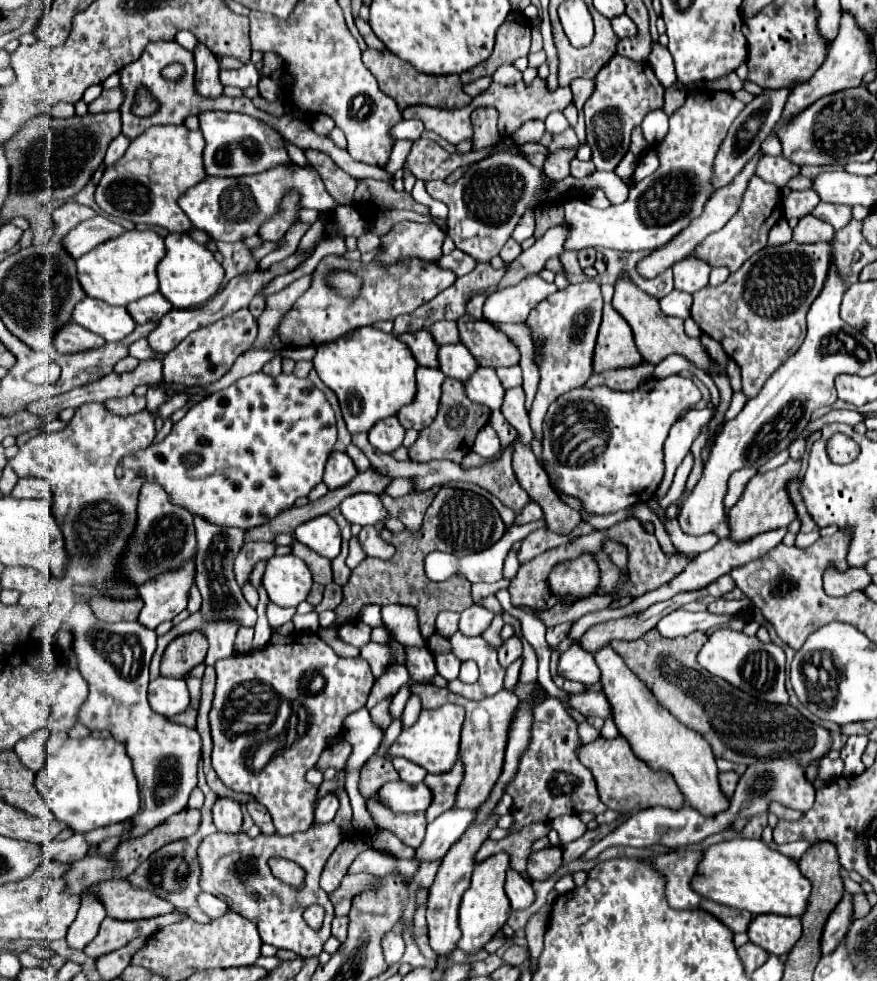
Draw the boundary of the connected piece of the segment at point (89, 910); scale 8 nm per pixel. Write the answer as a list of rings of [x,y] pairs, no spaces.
[[[86,888],[82,892],[82,906],[78,910],[78,916],[66,936],[70,948],[82,950],[98,934],[98,928],[104,918],[106,918],[104,904],[100,904],[100,898],[96,894],[92,894],[90,888]]]

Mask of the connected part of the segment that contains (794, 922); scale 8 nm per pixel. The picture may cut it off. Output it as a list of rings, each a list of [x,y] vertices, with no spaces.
[[[758,914],[752,918],[748,930],[752,944],[764,948],[768,954],[788,954],[790,948],[802,936],[800,918],[780,916],[780,914]]]

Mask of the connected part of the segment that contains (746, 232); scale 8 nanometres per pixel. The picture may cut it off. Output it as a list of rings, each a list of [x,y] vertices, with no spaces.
[[[752,176],[748,182],[748,188],[742,196],[742,204],[738,212],[728,220],[726,226],[722,226],[718,232],[708,234],[696,248],[694,256],[700,260],[706,260],[710,268],[726,266],[730,272],[736,272],[744,260],[748,260],[756,250],[762,250],[768,240],[770,228],[782,218],[782,192],[776,184],[764,182],[760,176]]]

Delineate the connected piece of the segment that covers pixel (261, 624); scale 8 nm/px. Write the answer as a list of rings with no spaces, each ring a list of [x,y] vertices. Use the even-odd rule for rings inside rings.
[[[260,586],[260,590],[258,590],[258,594],[260,594],[260,604],[258,604],[258,608],[256,608],[256,612],[258,612],[258,624],[254,626],[254,630],[256,630],[256,634],[254,634],[254,642],[252,642],[250,650],[246,650],[246,652],[242,652],[242,654],[256,652],[256,650],[260,650],[260,648],[264,646],[266,640],[270,640],[270,626],[268,626],[266,616],[264,616],[264,608],[266,608],[268,596],[266,596],[266,592],[264,592],[262,586]]]

